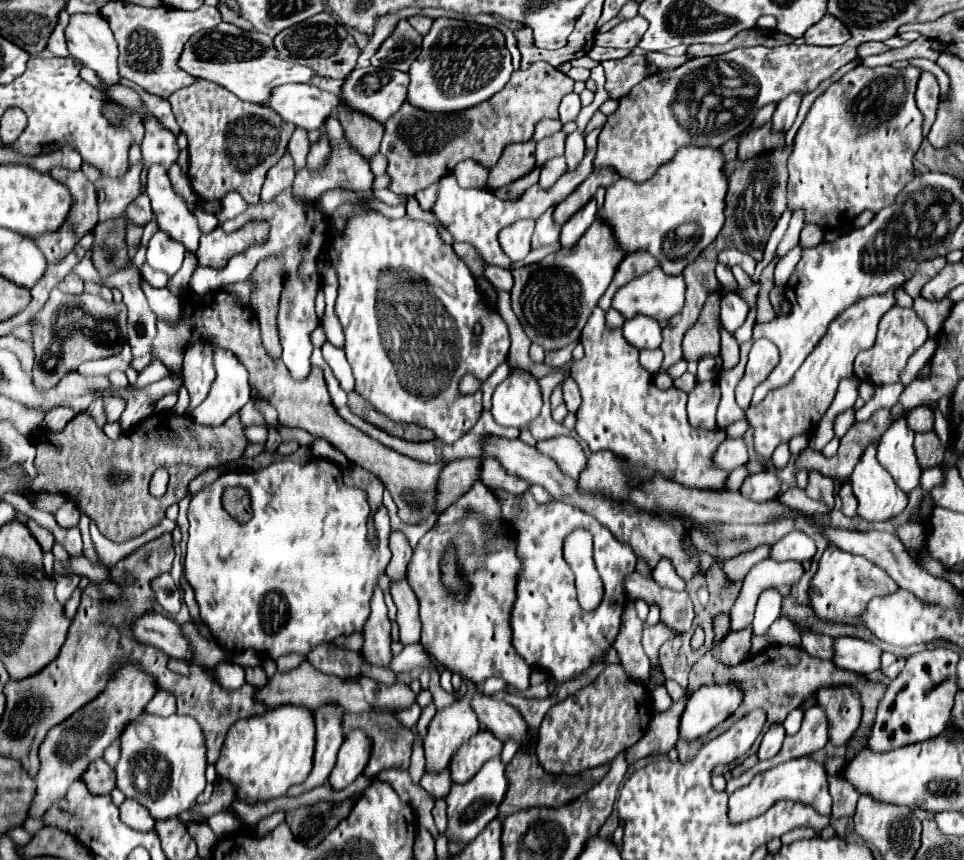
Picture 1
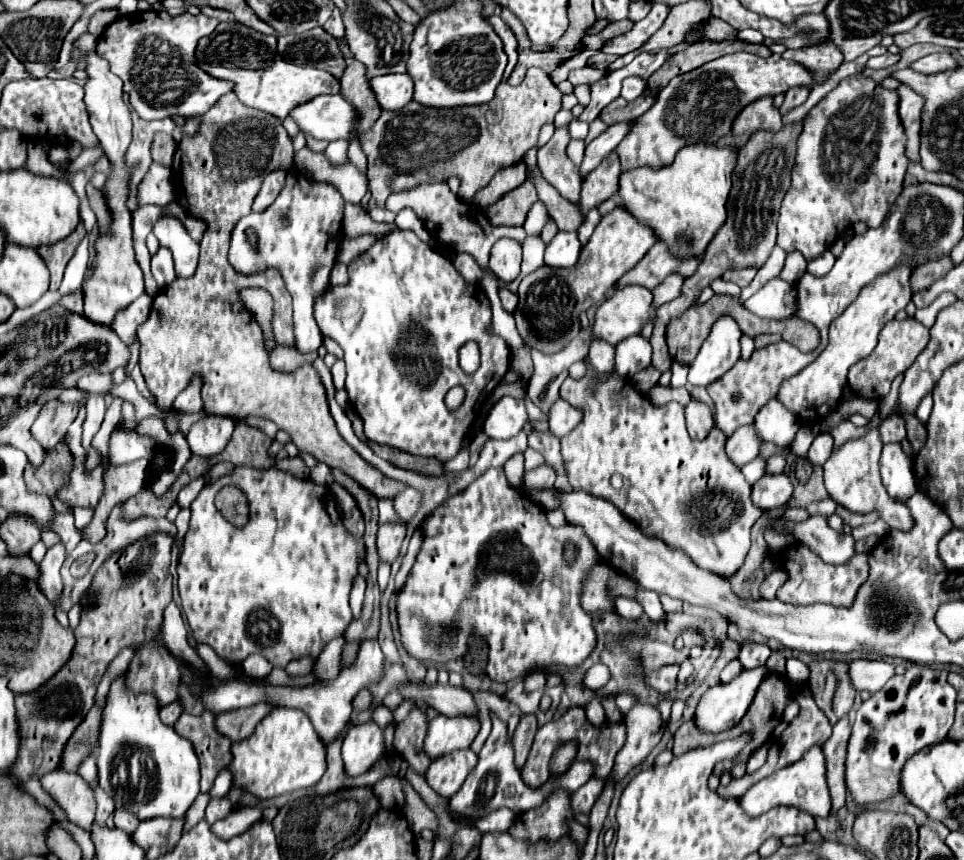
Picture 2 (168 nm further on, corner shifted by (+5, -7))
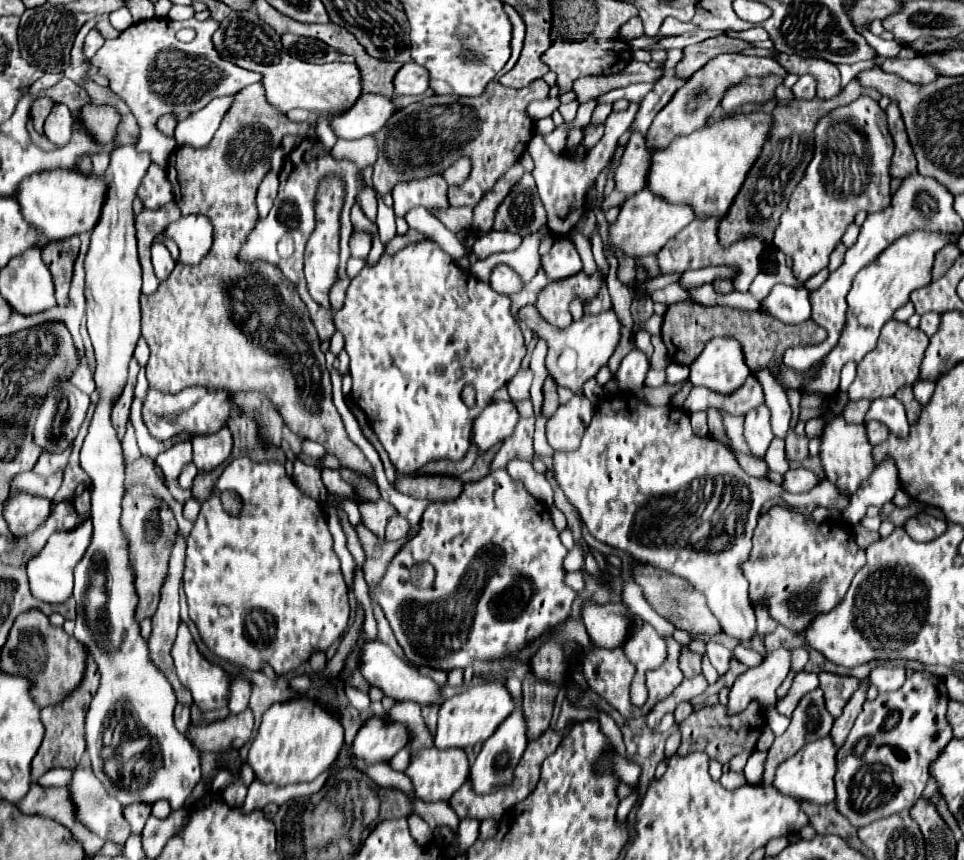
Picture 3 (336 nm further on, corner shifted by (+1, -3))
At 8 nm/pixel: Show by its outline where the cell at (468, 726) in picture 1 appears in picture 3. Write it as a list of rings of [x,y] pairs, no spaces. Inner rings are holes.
[[[492,682],[492,684],[478,684],[468,688],[462,694],[456,694],[454,698],[446,700],[440,706],[438,712],[438,730],[436,730],[436,748],[466,748],[476,742],[484,742],[488,736],[494,734],[494,730],[500,726],[500,722],[514,710],[510,692],[504,684]]]

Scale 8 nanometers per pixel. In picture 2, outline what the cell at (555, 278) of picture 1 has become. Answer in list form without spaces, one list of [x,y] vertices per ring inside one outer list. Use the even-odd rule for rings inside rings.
[[[618,204],[610,214],[602,216],[588,246],[582,250],[588,252],[588,256],[582,256],[574,268],[554,272],[550,266],[542,266],[520,282],[520,302],[514,318],[524,344],[528,348],[540,348],[544,354],[560,352],[578,336],[580,312],[604,300],[608,288],[612,288],[630,268],[634,268],[634,264],[638,264],[656,242],[658,234],[622,204]]]

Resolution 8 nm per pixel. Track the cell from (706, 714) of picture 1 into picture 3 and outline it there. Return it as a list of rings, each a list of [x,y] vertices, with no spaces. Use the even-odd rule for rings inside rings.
[[[778,648],[770,652],[760,666],[740,674],[730,688],[728,696],[728,714],[740,714],[752,700],[758,700],[764,710],[774,708],[776,690],[790,672],[790,652]]]

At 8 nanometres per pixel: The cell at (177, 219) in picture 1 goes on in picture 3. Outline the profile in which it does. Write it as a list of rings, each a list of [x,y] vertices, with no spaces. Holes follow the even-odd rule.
[[[205,215],[182,216],[168,225],[164,234],[178,244],[180,264],[198,264],[210,250],[213,242],[213,227]]]

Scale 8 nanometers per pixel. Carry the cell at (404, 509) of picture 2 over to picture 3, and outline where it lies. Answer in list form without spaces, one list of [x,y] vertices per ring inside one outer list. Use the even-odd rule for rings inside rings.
[[[384,500],[372,502],[372,504],[362,504],[360,506],[360,514],[362,514],[362,522],[366,528],[370,528],[382,542],[385,539],[384,528],[386,522],[398,514],[398,510],[392,504],[386,504]]]

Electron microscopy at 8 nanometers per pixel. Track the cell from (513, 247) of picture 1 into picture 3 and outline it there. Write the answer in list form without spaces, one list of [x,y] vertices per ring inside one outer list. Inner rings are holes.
[[[498,264],[494,270],[492,270],[492,278],[490,278],[490,288],[498,294],[514,294],[514,292],[520,292],[524,286],[522,282],[522,276],[512,270],[508,264]]]

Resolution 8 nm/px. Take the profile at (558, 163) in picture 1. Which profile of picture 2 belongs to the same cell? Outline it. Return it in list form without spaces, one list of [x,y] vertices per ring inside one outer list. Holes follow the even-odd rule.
[[[538,200],[538,202],[530,208],[528,218],[526,218],[526,222],[524,222],[524,230],[526,230],[526,234],[528,234],[528,236],[540,234],[542,228],[544,228],[544,224],[546,224],[548,220],[550,220],[550,216],[548,216],[548,212],[546,212],[546,206]]]

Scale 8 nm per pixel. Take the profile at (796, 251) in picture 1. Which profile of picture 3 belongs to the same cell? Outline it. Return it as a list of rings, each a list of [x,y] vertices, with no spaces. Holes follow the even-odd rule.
[[[760,368],[754,372],[754,378],[762,384],[764,396],[766,396],[766,406],[772,414],[772,432],[776,438],[784,438],[790,430],[792,422],[792,408],[788,404],[784,388],[778,384],[774,374],[768,368]]]

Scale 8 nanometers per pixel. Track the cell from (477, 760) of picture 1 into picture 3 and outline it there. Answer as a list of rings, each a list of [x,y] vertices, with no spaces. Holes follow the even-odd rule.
[[[428,748],[412,756],[406,774],[412,778],[418,798],[426,802],[450,800],[468,780],[470,762],[462,748]]]

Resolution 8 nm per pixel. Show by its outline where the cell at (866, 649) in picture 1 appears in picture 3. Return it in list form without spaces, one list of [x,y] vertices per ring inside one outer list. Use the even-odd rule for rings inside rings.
[[[876,666],[876,668],[872,668],[868,680],[870,680],[872,686],[878,688],[878,692],[892,692],[892,690],[898,690],[904,684],[906,672],[900,666],[894,666],[894,668]]]

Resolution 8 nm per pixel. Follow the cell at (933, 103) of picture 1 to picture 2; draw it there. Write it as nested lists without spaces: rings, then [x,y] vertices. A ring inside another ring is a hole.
[[[898,86],[898,116],[902,120],[902,128],[906,128],[906,158],[910,162],[918,162],[918,146],[920,146],[920,112],[922,112],[922,104],[924,98],[918,96],[914,90],[910,90],[908,86]]]

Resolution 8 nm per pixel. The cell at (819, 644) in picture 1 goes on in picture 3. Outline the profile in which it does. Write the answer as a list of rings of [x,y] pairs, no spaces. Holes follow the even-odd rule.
[[[820,672],[820,688],[824,690],[826,710],[838,718],[842,714],[842,708],[850,700],[850,696],[858,690],[860,680],[854,676],[840,676],[830,672]]]

